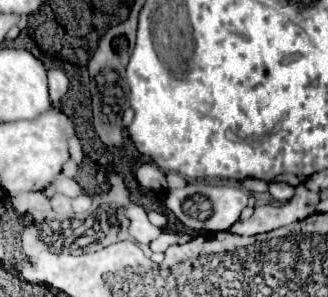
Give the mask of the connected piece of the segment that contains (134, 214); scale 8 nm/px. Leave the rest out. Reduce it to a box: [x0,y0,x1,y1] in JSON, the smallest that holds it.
[125,204,161,244]

